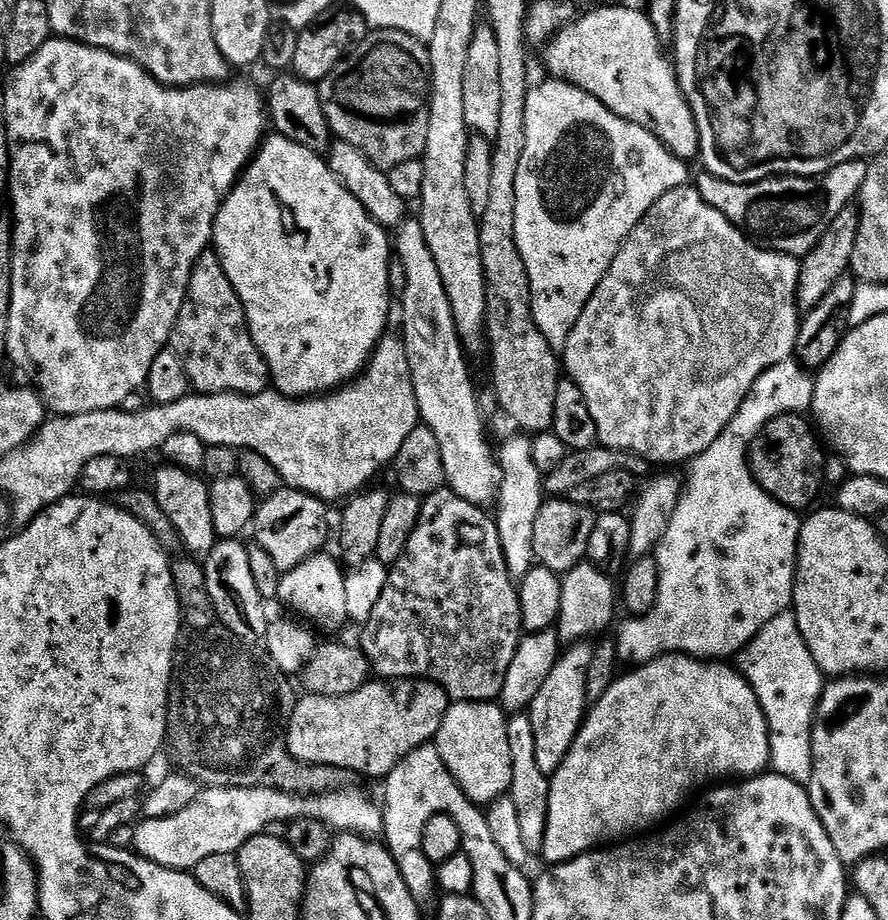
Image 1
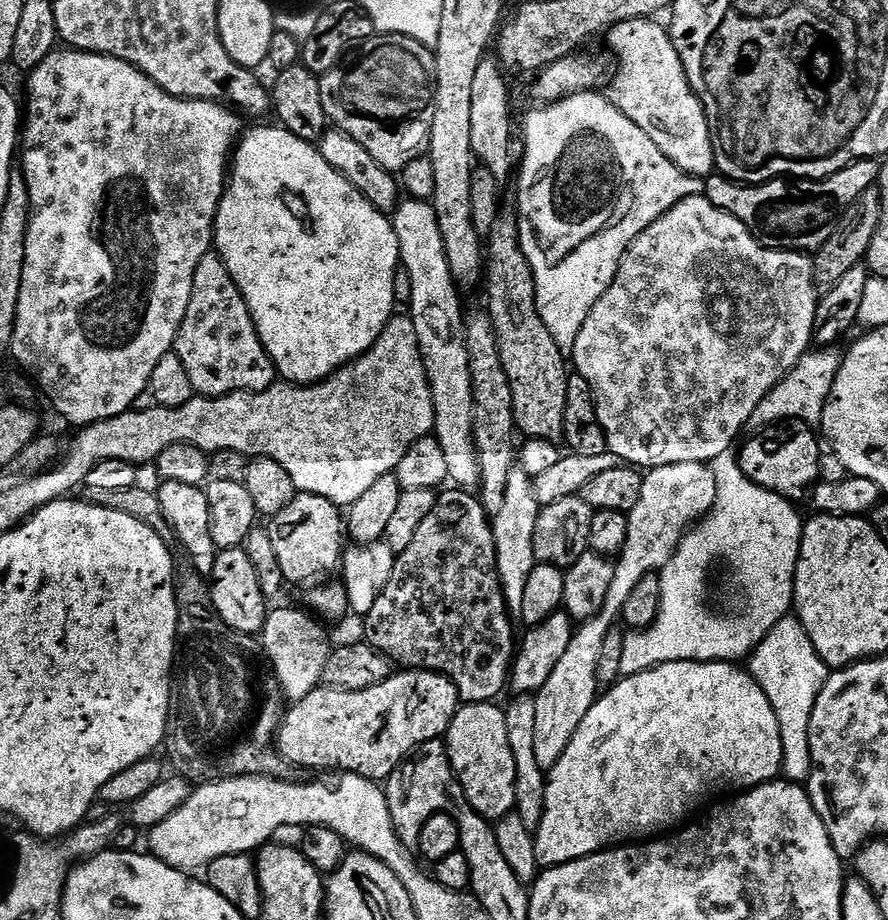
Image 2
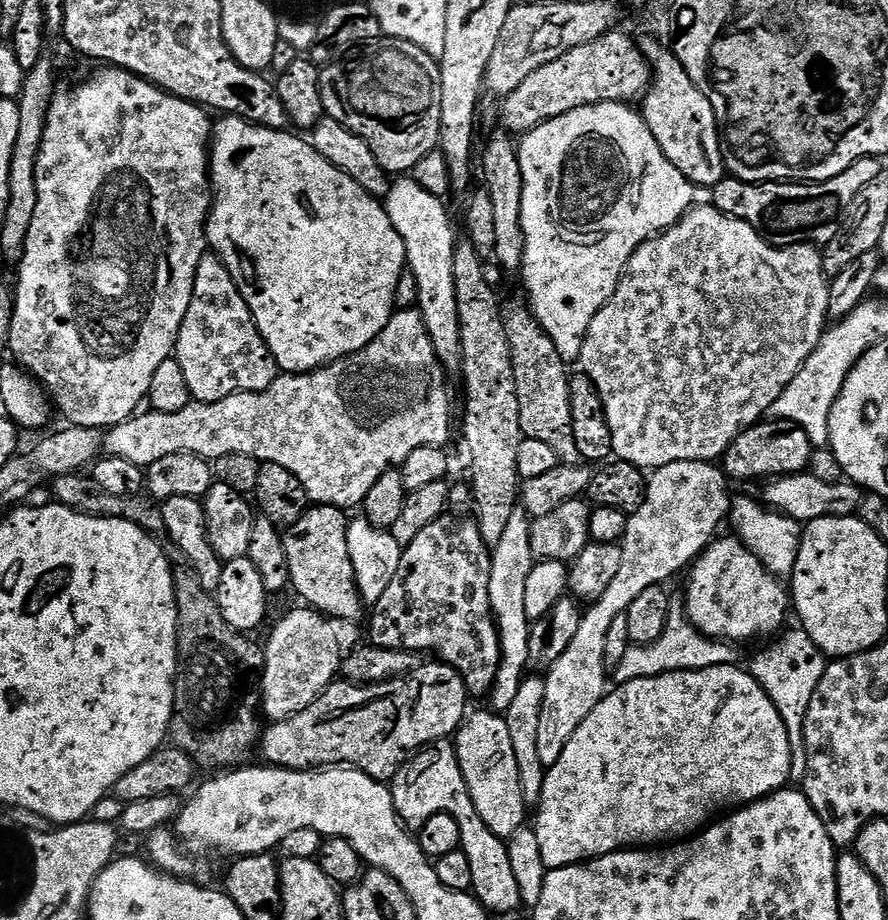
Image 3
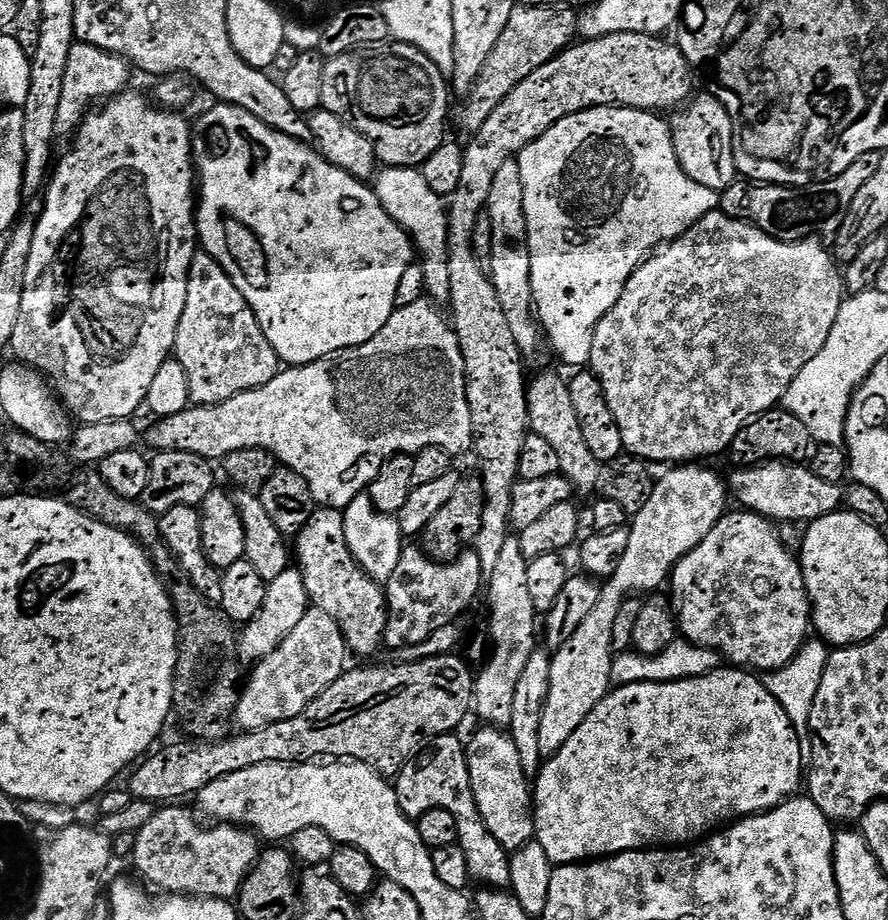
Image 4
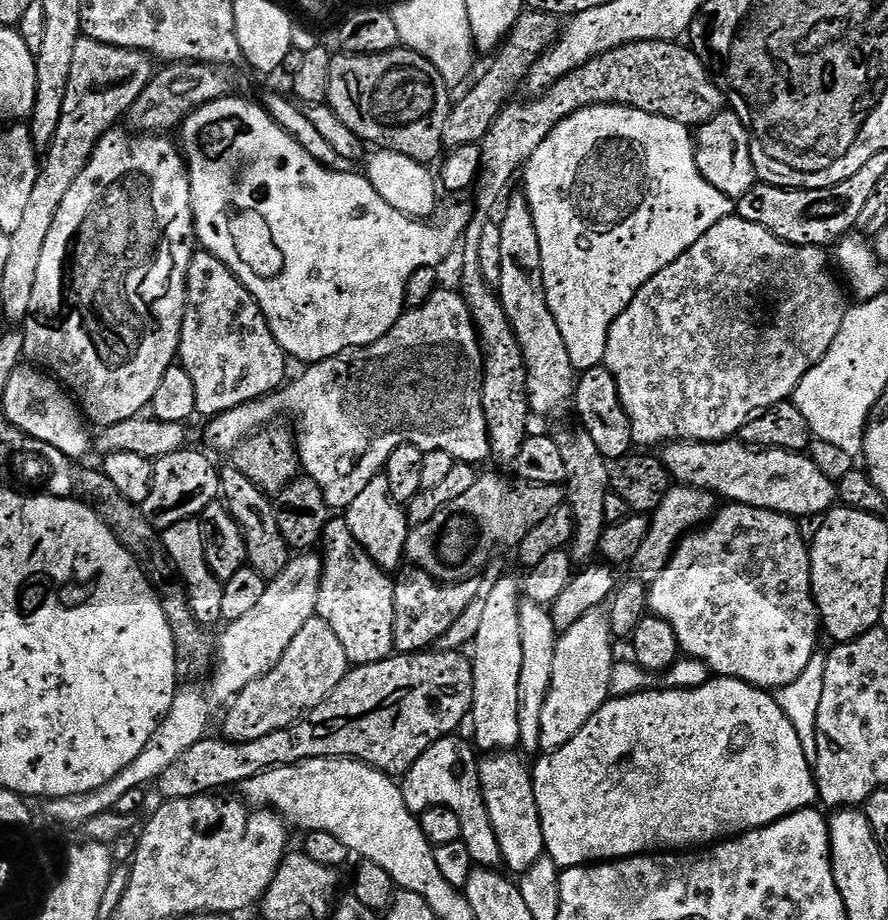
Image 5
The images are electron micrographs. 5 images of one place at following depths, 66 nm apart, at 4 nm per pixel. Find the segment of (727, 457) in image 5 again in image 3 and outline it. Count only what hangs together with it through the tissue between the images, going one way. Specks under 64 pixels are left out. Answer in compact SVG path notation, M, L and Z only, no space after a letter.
M805 466L777 474L757 475L754 481L756 487L754 498L761 507L768 506L777 515L815 522L834 518L838 514L861 511L866 497L866 488L863 483L860 483L861 485L859 483L855 479L850 482L830 482L830 478L826 478L815 467Z

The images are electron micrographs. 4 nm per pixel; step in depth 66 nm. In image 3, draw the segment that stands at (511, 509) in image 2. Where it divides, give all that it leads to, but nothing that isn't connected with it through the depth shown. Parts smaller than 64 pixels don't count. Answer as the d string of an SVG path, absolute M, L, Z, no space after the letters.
M517 510L508 519L505 533L500 544L492 552L492 578L490 580L490 596L492 611L496 617L502 641L502 659L496 683L490 693L491 707L497 713L507 713L508 708L518 698L520 684L526 679L524 667L528 664L528 579L534 563L530 534L530 520L523 511Z

